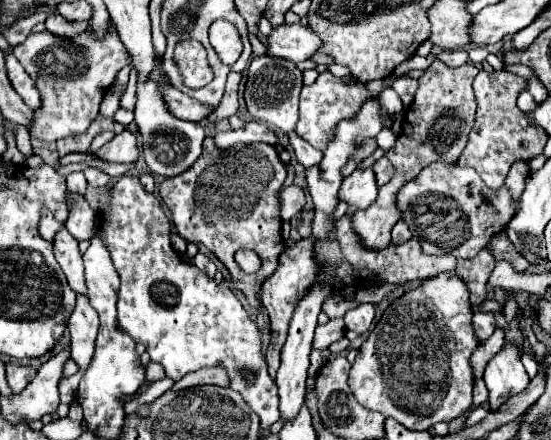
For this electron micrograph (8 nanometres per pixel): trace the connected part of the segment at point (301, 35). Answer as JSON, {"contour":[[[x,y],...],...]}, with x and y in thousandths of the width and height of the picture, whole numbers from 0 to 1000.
{"contour":[[[514,55],[506,64],[495,64],[488,82],[488,114],[485,123],[517,132],[517,136],[557,136],[564,132],[579,109],[586,91],[550,55]]]}

